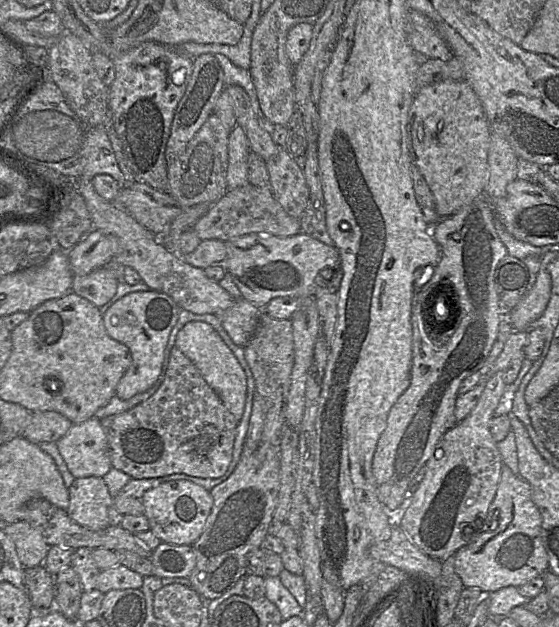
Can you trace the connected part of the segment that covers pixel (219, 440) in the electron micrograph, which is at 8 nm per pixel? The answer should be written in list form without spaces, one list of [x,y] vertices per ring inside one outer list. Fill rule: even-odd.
[[[175,347],[170,351],[163,381],[151,397],[125,412],[100,421],[106,435],[112,467],[133,479],[158,478],[177,473],[204,479],[223,476],[232,460],[238,423],[194,364]]]

